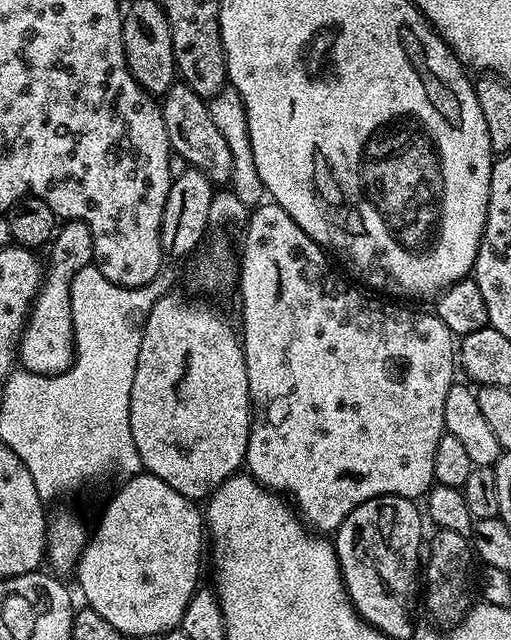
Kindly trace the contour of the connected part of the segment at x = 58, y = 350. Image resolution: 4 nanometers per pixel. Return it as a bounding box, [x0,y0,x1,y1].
[18,220,94,375]

